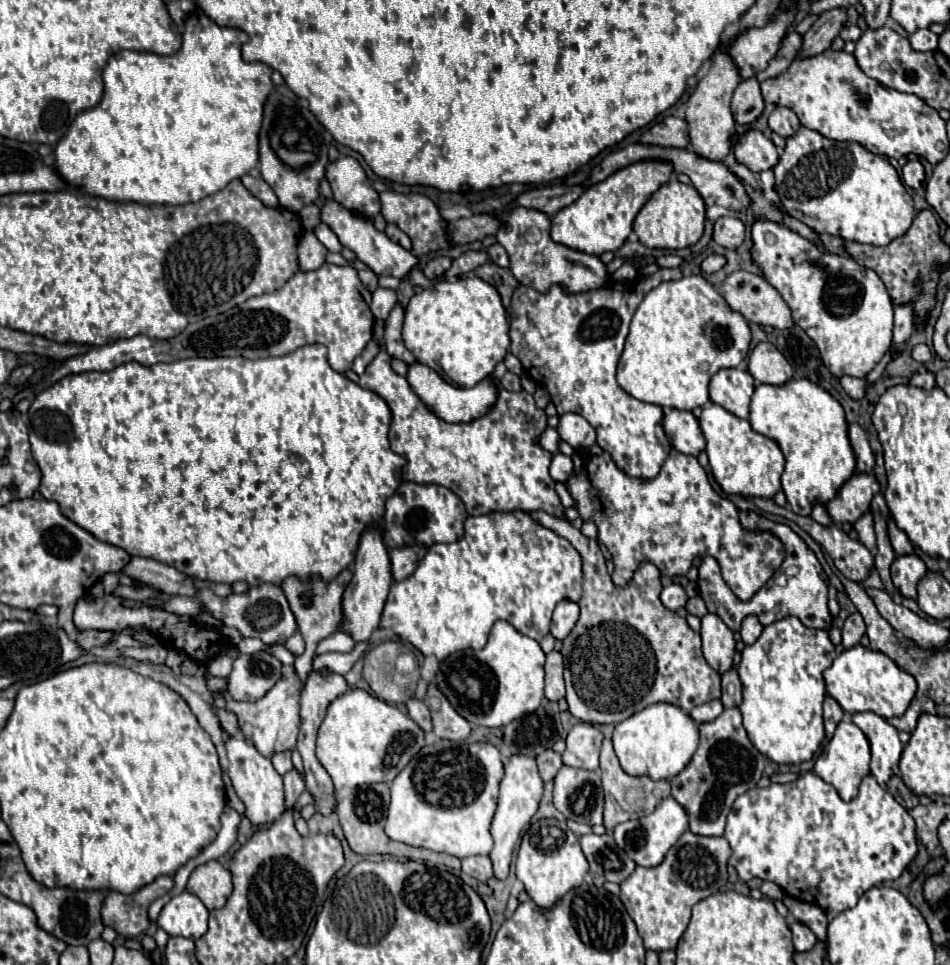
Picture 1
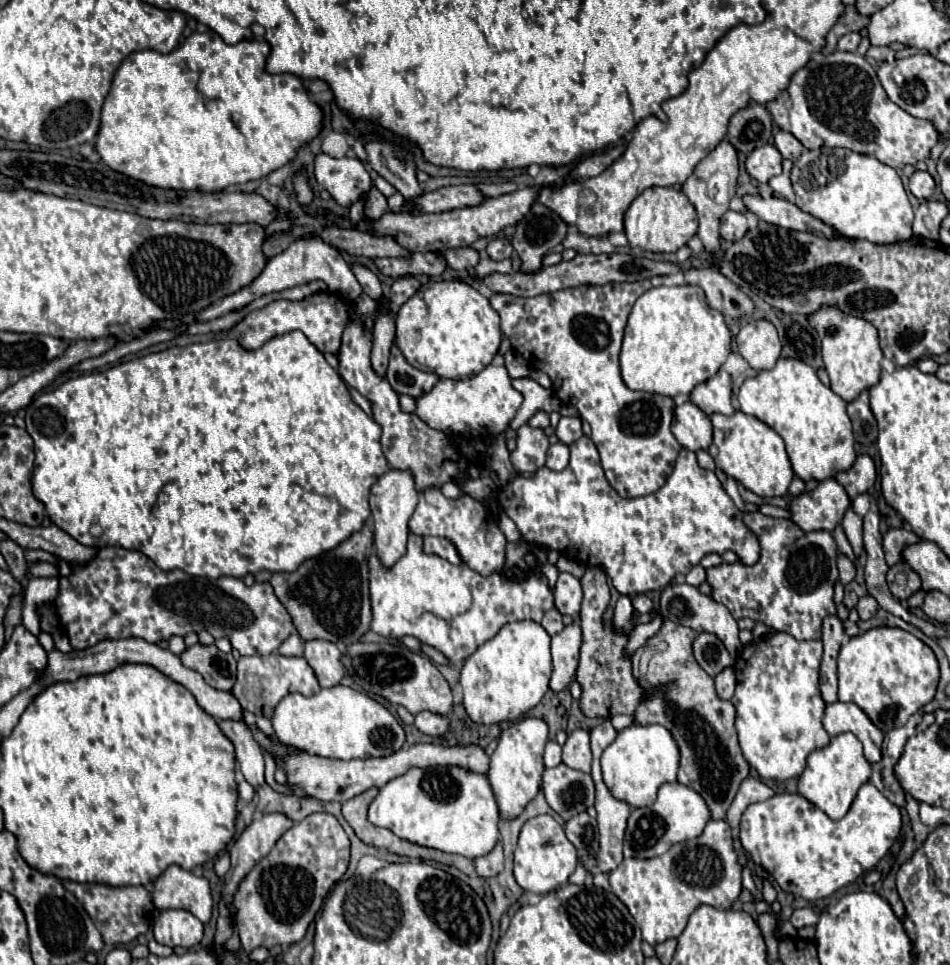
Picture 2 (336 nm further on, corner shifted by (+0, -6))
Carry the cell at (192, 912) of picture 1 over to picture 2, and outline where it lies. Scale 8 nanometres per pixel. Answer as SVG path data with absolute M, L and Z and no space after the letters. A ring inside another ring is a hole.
M161 910L153 924L153 934L165 946L197 946L203 938L203 924L187 910Z

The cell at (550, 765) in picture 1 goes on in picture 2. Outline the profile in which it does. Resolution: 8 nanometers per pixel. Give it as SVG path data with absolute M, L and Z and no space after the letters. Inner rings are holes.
M547 742L545 756L543 756L543 764L547 768L555 768L555 766L561 764L561 746L557 742Z

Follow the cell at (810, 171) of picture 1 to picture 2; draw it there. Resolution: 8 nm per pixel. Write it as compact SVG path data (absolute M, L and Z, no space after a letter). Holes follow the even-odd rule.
M821 148L819 152L803 150L803 154L799 156L791 170L791 184L795 190L795 204L803 212L819 218L845 238L863 238L873 244L895 244L901 240L909 240L913 236L911 232L913 208L907 200L903 182L891 166L879 162L873 156L857 154L847 148Z

